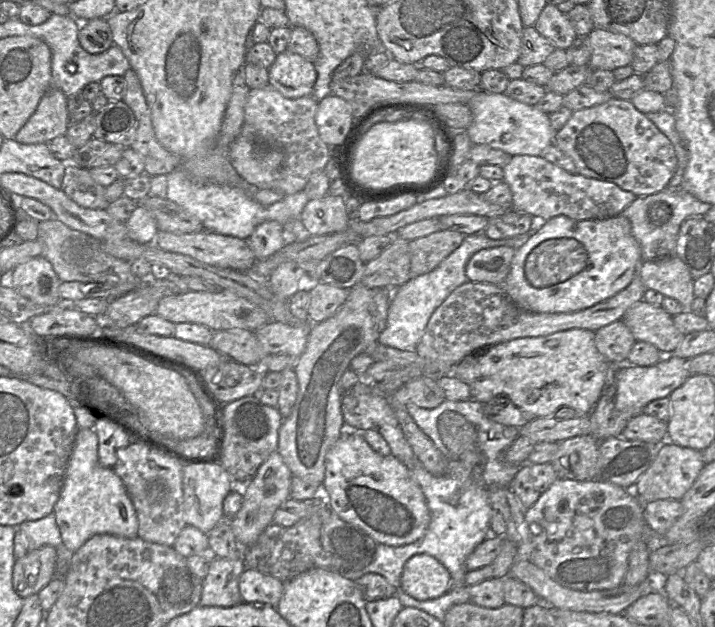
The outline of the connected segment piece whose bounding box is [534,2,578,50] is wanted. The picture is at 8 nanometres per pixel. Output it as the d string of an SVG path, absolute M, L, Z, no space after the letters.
M550 2L541 11L534 27L555 48L567 50L578 37L567 14Z

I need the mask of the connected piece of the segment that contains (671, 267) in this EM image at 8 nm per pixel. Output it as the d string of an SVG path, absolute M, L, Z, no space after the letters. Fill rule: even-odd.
M676 255L641 261L638 268L644 286L677 300L683 312L692 312L694 280L686 264Z

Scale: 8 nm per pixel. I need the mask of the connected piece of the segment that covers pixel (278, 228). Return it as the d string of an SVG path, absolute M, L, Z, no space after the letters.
M265 221L258 225L246 240L257 260L263 260L287 243L287 234L283 225L277 221Z

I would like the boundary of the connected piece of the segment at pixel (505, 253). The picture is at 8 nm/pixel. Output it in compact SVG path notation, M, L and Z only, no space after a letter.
M497 246L476 252L468 261L465 274L471 282L502 285L506 279L515 248Z

